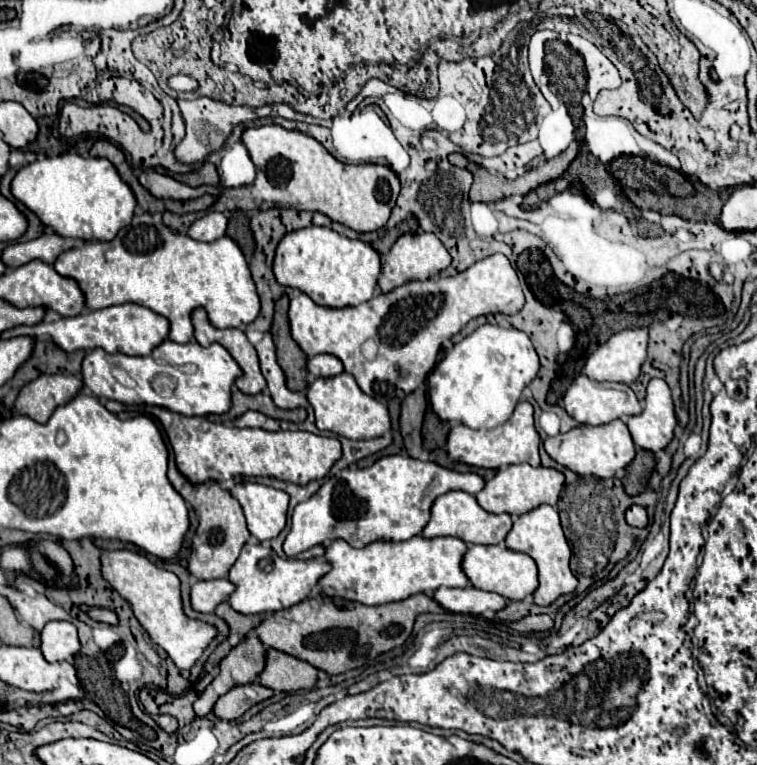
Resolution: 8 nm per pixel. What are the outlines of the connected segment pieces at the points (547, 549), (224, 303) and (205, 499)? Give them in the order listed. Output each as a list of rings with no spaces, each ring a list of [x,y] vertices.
[[[543,504],[543,506],[537,506],[535,510],[531,510],[527,514],[521,514],[513,522],[513,528],[507,534],[507,538],[505,538],[505,544],[511,550],[529,554],[537,562],[539,588],[535,592],[535,604],[547,606],[557,596],[569,594],[569,592],[573,592],[577,588],[577,576],[569,568],[571,548],[569,548],[569,542],[567,542],[565,534],[563,534],[563,528],[561,528],[561,522],[559,522],[559,512],[557,512],[555,506]]]
[[[139,210],[133,222],[125,230],[121,230],[113,240],[109,242],[95,240],[95,242],[87,242],[81,248],[67,250],[65,254],[57,258],[53,266],[61,276],[69,276],[79,282],[81,290],[87,296],[87,308],[97,310],[97,308],[109,308],[109,306],[117,306],[125,302],[145,306],[165,316],[171,322],[169,338],[181,344],[193,338],[191,312],[199,306],[207,310],[211,324],[217,328],[245,328],[257,318],[259,308],[261,308],[247,260],[241,248],[229,236],[223,236],[215,242],[199,242],[187,234],[181,234],[165,226],[161,222],[161,214],[149,214],[149,212]]]
[[[169,462],[169,482],[175,486],[175,490],[199,512],[199,528],[195,536],[195,546],[203,544],[211,548],[211,558],[209,560],[199,560],[197,556],[191,556],[189,560],[189,572],[199,578],[199,580],[213,580],[213,578],[225,578],[229,574],[229,568],[235,564],[239,558],[239,552],[243,544],[249,540],[249,530],[247,522],[243,516],[243,510],[239,502],[231,496],[229,490],[223,490],[219,482],[207,480],[205,484],[193,484],[189,482],[175,466],[175,462]]]

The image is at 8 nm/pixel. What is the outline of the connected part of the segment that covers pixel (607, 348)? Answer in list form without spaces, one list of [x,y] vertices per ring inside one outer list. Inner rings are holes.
[[[647,328],[621,330],[599,346],[585,364],[585,374],[599,382],[631,384],[647,358]]]

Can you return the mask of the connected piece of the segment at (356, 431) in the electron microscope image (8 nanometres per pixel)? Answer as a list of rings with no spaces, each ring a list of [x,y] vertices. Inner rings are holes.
[[[347,372],[337,374],[333,378],[317,378],[307,388],[307,398],[315,410],[317,428],[329,430],[333,434],[345,436],[349,440],[369,440],[379,438],[383,432],[391,428],[391,418],[387,406],[367,396],[355,382],[355,378]]]

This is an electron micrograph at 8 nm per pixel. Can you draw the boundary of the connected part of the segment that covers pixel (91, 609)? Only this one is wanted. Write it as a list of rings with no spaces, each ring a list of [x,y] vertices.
[[[79,606],[91,620],[95,622],[105,622],[105,624],[119,624],[119,618],[117,618],[117,612],[113,610],[107,610],[107,608],[99,608],[99,606]]]

